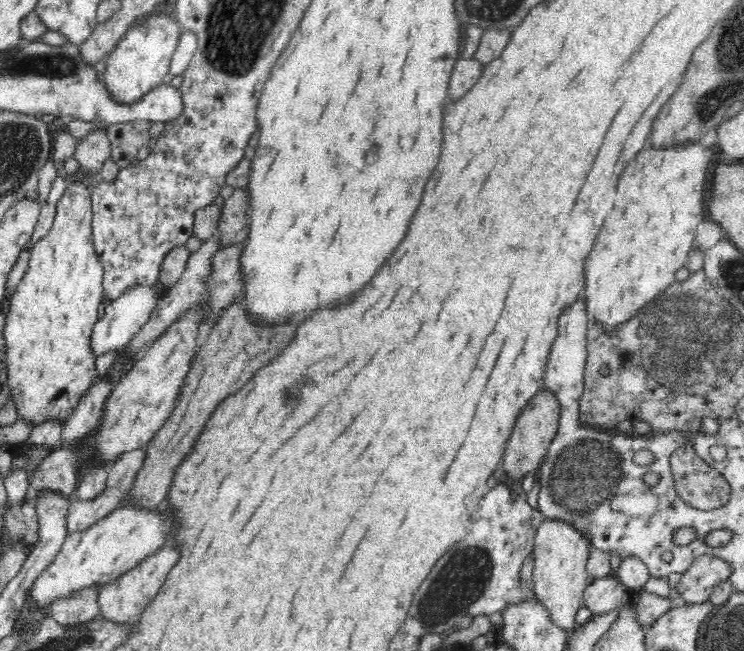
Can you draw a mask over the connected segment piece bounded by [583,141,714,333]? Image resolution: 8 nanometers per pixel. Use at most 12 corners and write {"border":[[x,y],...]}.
{"border":[[712,146],[646,148],[584,264],[606,333],[676,282]]}

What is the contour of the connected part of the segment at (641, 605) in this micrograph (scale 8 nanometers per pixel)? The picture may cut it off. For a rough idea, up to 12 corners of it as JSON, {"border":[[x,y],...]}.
{"border":[[644,590],[632,607],[646,630],[673,609],[672,600]]}

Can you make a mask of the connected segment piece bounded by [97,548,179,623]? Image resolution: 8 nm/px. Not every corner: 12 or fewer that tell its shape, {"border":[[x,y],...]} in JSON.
{"border":[[161,548],[99,587],[104,620],[131,623],[158,594],[178,548]]}

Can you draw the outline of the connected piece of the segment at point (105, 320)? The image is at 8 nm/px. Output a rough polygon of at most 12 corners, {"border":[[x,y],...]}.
{"border":[[136,284],[104,304],[95,358],[122,350],[149,321],[165,285]]}

